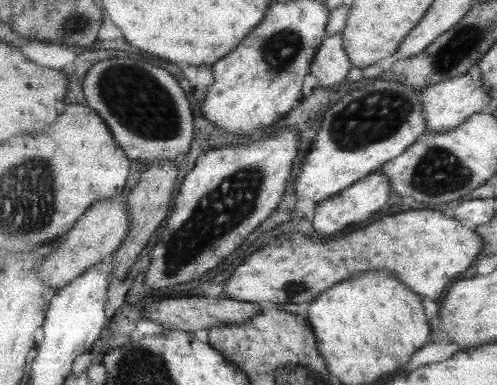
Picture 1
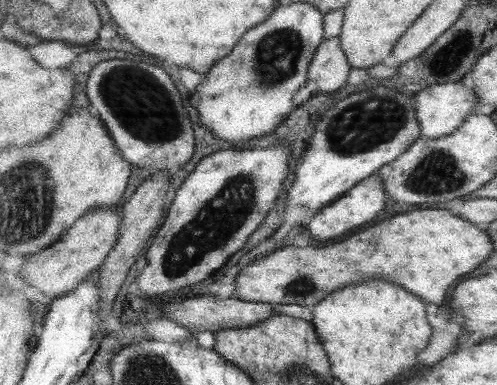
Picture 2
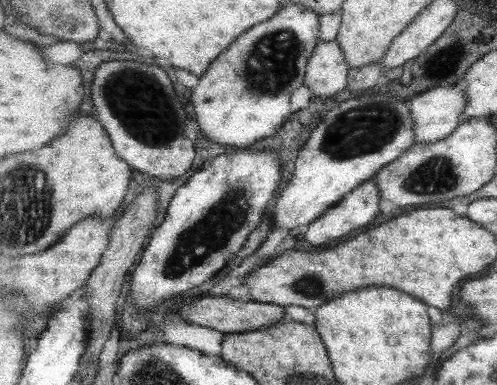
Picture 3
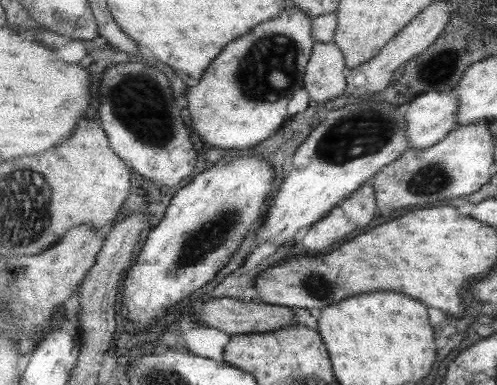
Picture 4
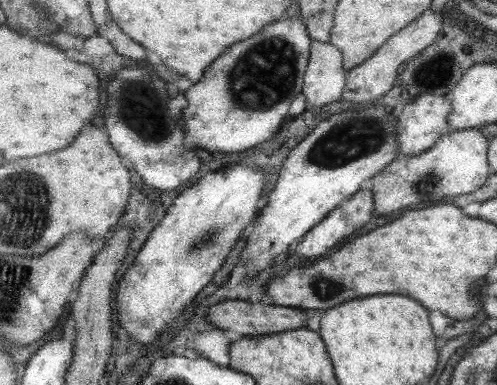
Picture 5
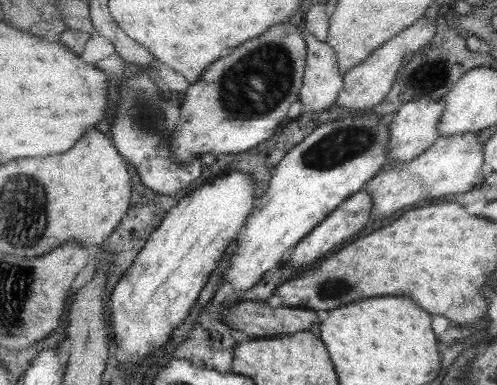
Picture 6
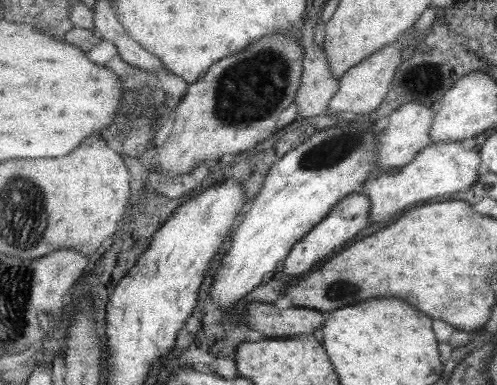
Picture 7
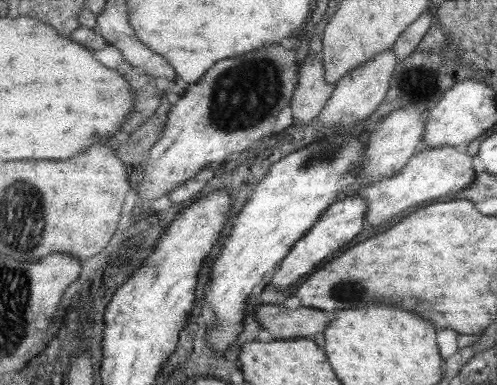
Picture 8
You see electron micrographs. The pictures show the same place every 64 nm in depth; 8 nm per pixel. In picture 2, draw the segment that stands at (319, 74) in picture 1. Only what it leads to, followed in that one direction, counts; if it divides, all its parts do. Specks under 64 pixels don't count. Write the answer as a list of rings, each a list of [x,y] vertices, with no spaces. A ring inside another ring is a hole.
[[[341,38],[325,40],[311,64],[309,80],[319,86],[319,92],[339,92],[349,88],[349,76],[353,72],[353,64],[349,62]]]

